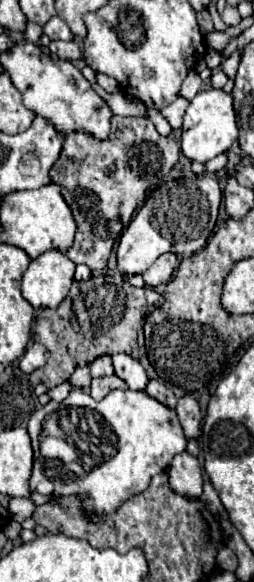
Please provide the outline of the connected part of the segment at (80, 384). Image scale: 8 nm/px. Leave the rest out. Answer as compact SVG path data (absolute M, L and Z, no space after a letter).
M80 366L80 368L74 370L74 374L70 376L68 382L70 382L74 388L88 390L88 388L90 388L90 380L92 380L92 376L90 376L90 368L88 368L88 366Z

